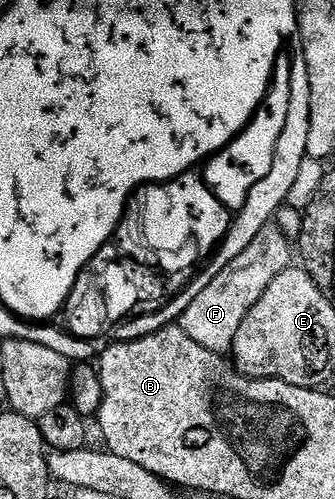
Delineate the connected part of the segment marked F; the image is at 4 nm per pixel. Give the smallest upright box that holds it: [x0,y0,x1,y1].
[178,224,292,355]

